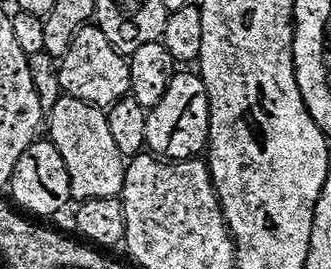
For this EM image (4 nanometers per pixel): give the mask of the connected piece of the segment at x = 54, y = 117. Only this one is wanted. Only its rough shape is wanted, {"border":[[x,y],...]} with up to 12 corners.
{"border":[[62,95],[48,140],[74,202],[120,194],[127,161],[102,106]]}

